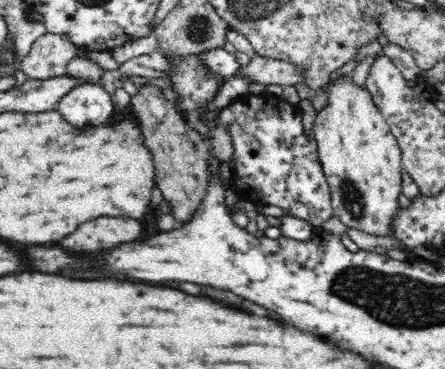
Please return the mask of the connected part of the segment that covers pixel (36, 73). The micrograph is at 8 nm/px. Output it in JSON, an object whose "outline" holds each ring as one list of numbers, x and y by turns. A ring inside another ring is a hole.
{"outline":[[47,32,38,37,30,53,22,60,22,71,28,79,51,79,65,75,67,65,80,49,60,34]]}

